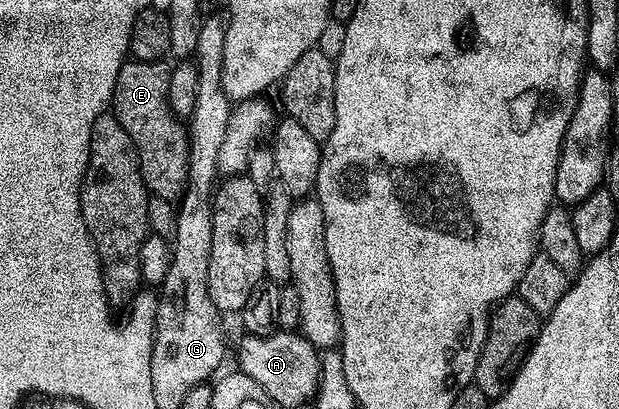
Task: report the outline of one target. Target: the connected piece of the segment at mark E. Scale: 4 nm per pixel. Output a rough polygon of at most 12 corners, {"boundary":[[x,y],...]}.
{"boundary":[[131,58],[112,113],[155,199],[186,189],[188,131],[169,107],[171,68]]}

